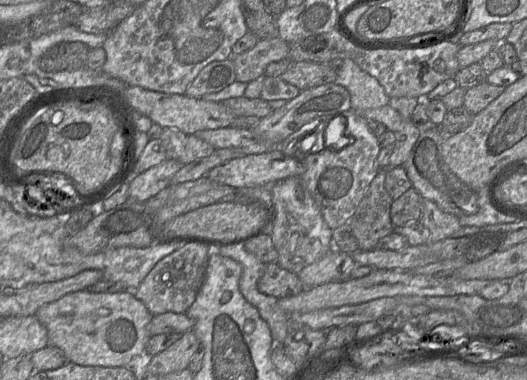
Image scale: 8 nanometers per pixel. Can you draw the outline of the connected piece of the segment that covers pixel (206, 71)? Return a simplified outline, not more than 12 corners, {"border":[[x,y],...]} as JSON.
{"border":[[231,58],[207,64],[184,95],[203,98],[236,80]]}

